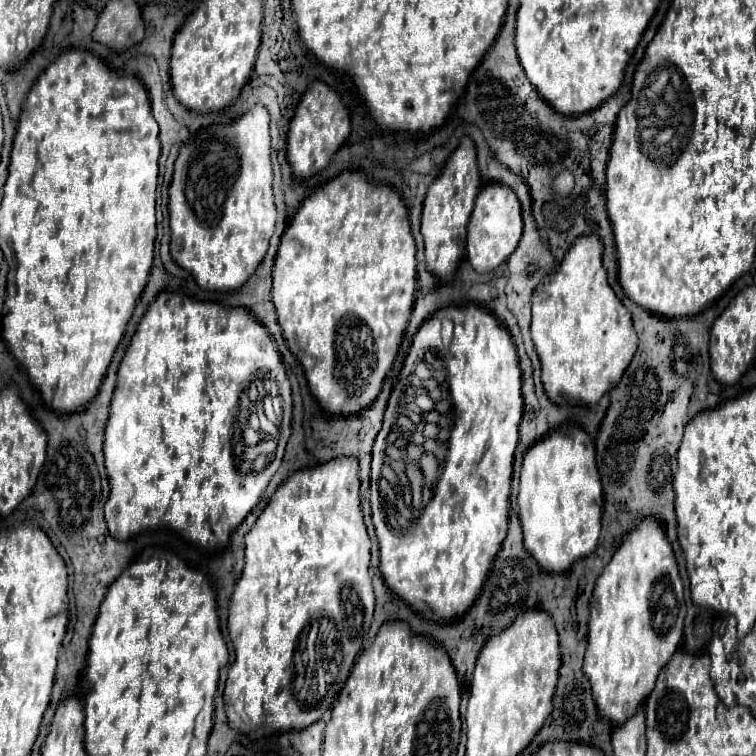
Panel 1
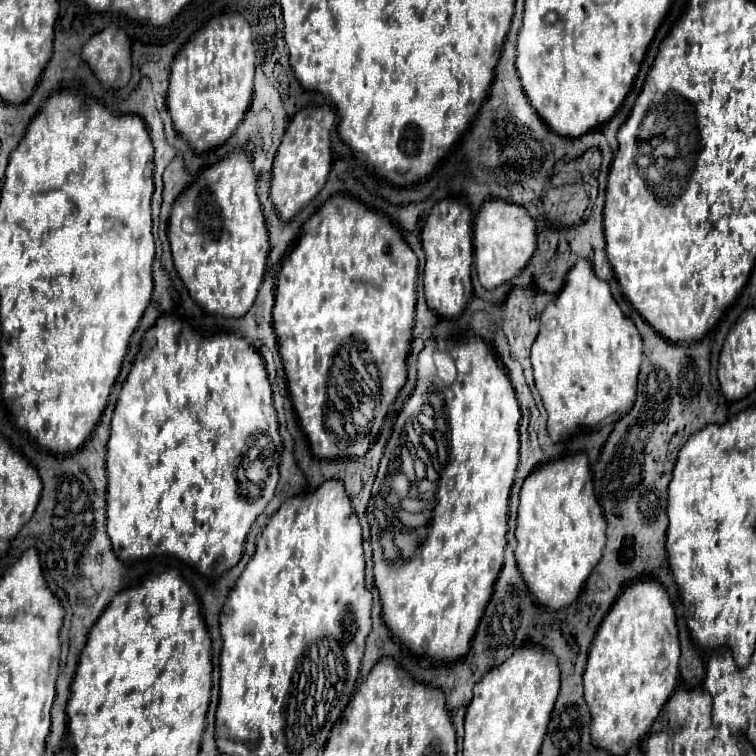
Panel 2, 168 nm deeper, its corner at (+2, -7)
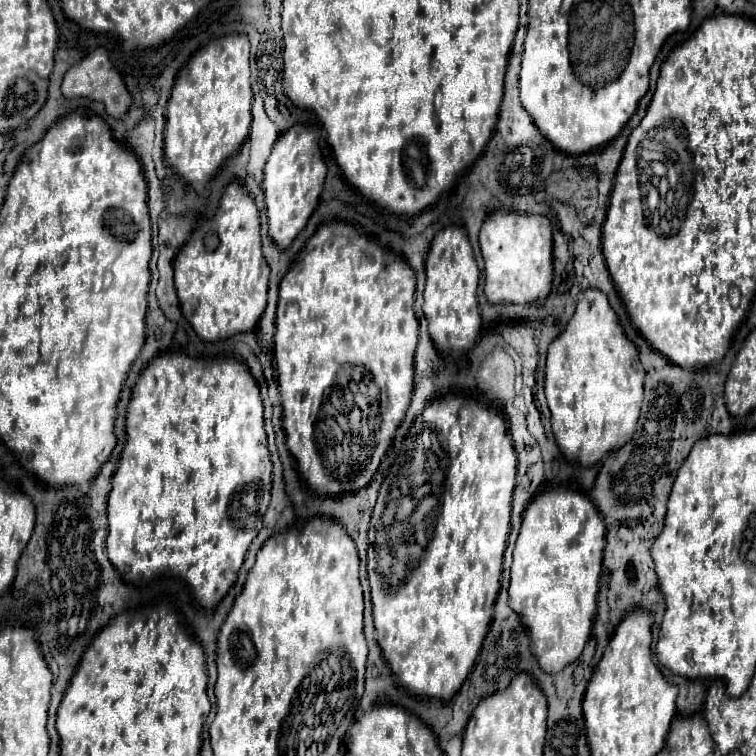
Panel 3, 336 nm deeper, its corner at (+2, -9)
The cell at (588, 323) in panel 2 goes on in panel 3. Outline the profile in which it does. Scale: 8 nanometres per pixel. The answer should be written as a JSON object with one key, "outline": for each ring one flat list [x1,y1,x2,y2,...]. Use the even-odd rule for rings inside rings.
{"outline":[[586,290,586,294,578,298,576,312,570,318,566,330,548,348,544,388,548,408,552,412,552,432,562,454,570,462,594,466,604,456,630,442,640,416,642,386,644,370,638,362,638,348,622,334,622,328,618,326,618,318,610,308,606,294,600,294,598,290]]}

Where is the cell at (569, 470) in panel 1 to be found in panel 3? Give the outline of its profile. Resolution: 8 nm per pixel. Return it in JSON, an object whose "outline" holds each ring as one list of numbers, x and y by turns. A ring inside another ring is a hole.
{"outline":[[556,488,538,494,526,508,522,528,514,548,514,562,510,572,510,608,520,616,532,640,534,652,544,672,560,672,576,662,590,638,594,616,598,612,598,592,604,554,604,526,596,506,582,494]]}

